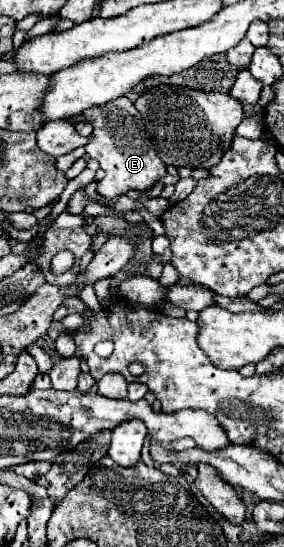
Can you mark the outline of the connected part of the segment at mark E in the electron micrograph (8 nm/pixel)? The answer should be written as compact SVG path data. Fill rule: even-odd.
M127 97L115 99L101 107L91 107L83 115L89 119L89 123L93 123L91 143L85 147L87 155L93 157L105 171L105 179L97 183L97 193L101 197L115 199L127 191L149 191L161 177L165 177L165 163L159 159L159 155L155 155L155 147L151 147L151 141L147 141L145 129L133 125L137 109Z

